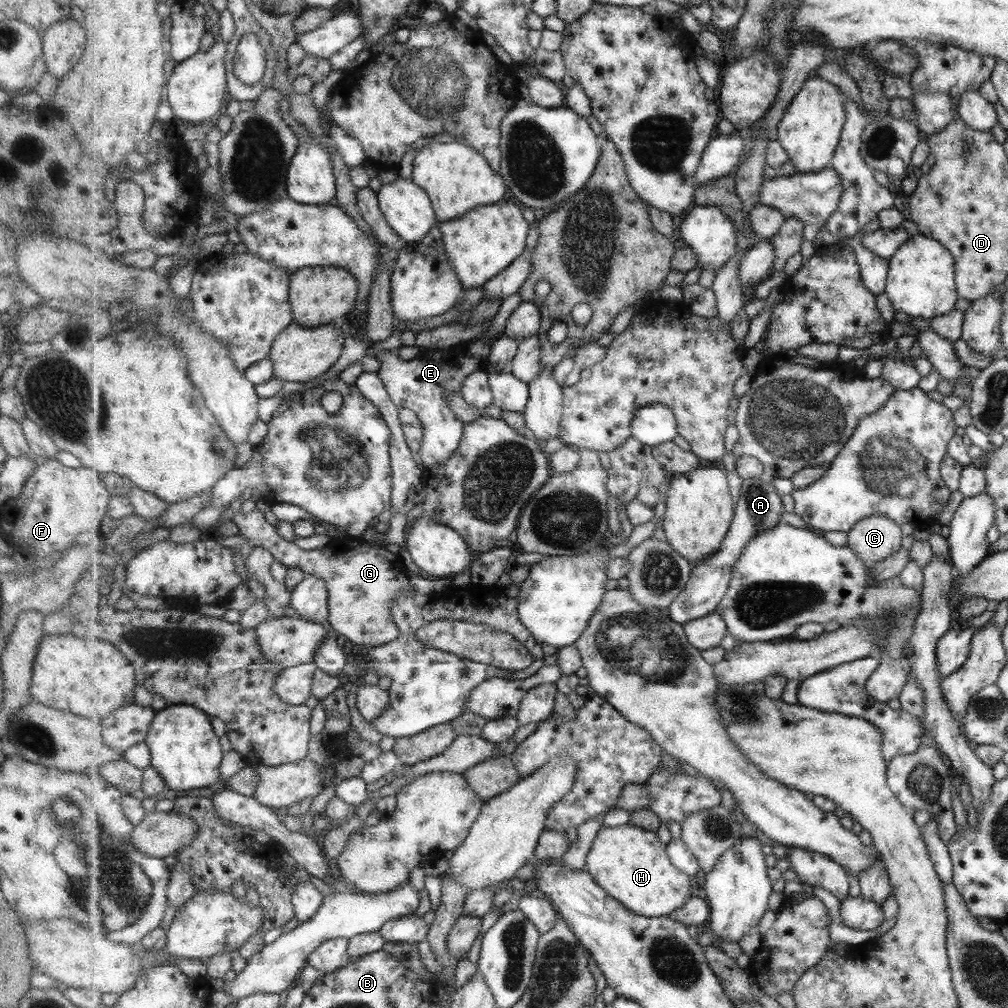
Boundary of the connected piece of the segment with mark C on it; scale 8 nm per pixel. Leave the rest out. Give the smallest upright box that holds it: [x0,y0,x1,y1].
[847,515,901,565]

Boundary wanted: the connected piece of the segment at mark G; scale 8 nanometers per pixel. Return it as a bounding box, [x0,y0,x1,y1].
[232,509,413,648]

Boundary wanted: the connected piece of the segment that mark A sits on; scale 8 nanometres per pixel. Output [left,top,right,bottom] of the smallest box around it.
[669,477,785,625]

